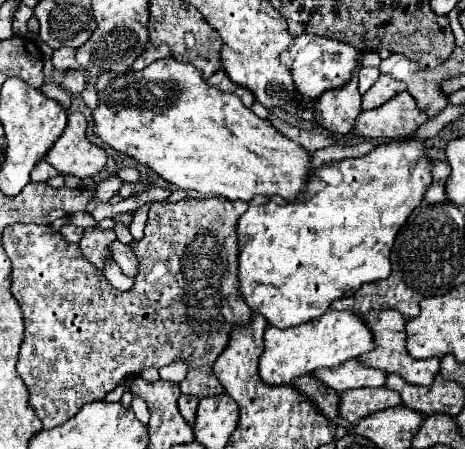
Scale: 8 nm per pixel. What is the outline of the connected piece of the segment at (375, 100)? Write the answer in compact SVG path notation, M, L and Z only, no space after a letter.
M381 74L379 80L371 86L371 90L367 90L363 94L363 110L371 110L371 108L379 108L383 106L387 100L391 100L395 94L403 92L407 84L393 80L387 74Z

